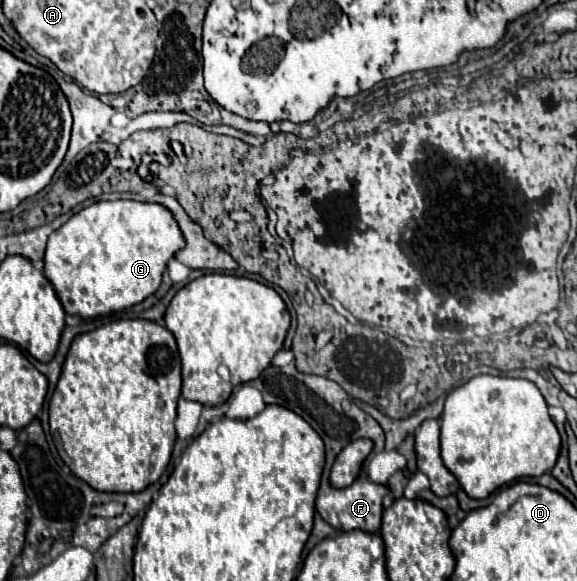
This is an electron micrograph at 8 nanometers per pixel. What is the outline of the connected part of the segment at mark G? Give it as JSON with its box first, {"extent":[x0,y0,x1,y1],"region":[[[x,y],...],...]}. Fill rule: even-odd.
{"extent":[45,200,183,318],"region":[[[135,200],[95,202],[83,208],[79,214],[71,216],[49,236],[45,252],[45,276],[55,286],[67,314],[75,314],[81,318],[105,316],[139,304],[147,296],[155,294],[169,258],[173,258],[175,252],[179,252],[181,248],[183,234],[179,234],[179,226],[165,206]]]}

